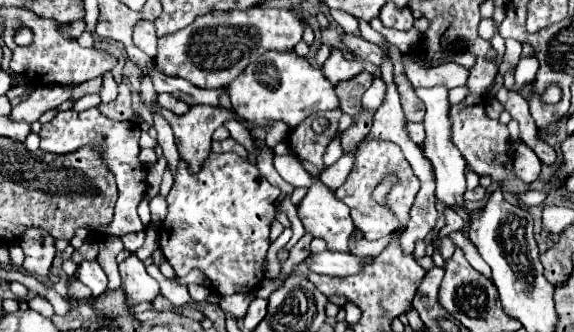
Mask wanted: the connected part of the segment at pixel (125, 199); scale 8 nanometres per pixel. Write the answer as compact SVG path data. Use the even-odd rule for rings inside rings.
M90 108L84 112L58 112L48 124L42 124L40 130L40 150L44 152L52 152L52 154L68 154L68 152L76 152L88 144L96 144L102 150L102 160L106 162L106 166L110 168L112 174L118 174L118 184L128 184L124 188L120 188L120 198L118 198L118 212L114 214L112 222L122 222L124 230L116 230L114 234L124 236L128 232L138 232L142 230L142 222L140 216L136 212L138 202L142 200L144 192L146 192L146 170L142 168L142 164L138 162L138 140L140 140L140 126L136 122L118 122L118 120L110 120L106 116L100 114L98 108Z

